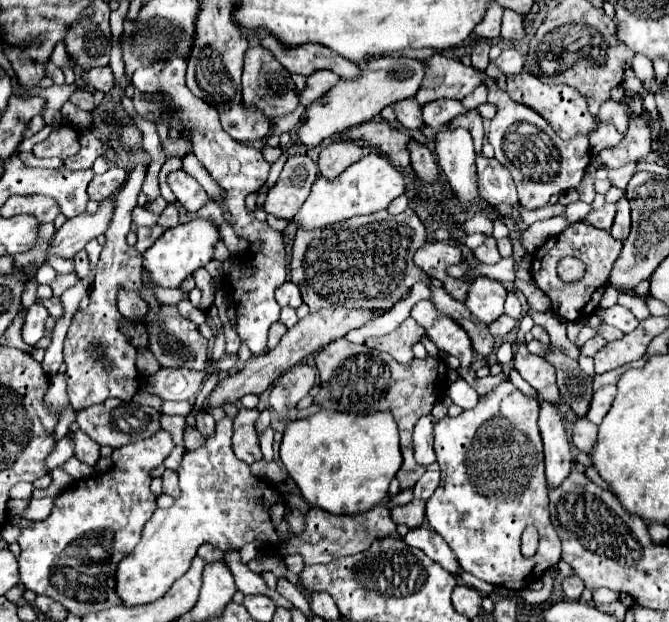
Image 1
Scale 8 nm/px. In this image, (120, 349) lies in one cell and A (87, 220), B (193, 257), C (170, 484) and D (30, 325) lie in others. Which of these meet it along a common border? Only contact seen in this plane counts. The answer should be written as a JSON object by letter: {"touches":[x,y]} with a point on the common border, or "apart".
{"A":{"touches":[111,214]},"B":{"touches":[142,261]},"C":"apart","D":"apart"}

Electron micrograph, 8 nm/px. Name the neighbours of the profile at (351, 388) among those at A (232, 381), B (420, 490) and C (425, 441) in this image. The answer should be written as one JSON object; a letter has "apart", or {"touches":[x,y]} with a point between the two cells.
{"A":{"touches":[328,344]},"B":{"touches":[419,478]},"C":{"touches":[412,442]}}

